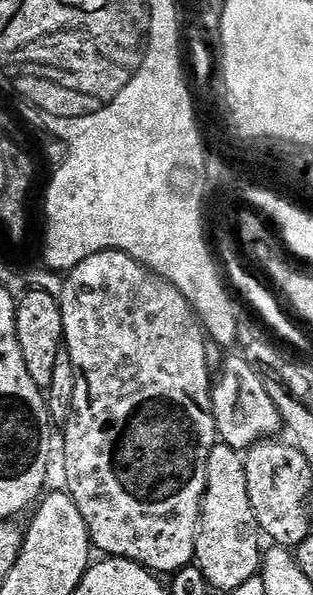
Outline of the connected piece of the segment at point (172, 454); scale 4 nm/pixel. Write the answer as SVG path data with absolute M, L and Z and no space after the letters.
M108 250L96 253L92 257L88 257L79 267L75 267L73 271L65 276L66 284L62 287L62 295L60 294L60 302L62 304L62 334L64 336L64 349L70 354L70 360L74 366L76 373L76 393L74 394L74 408L70 414L70 419L64 424L66 431L66 483L68 494L76 501L76 505L80 509L80 513L84 517L84 521L90 530L90 541L95 548L98 547L106 557L121 557L130 559L134 563L139 563L141 567L157 573L162 577L173 576L175 571L182 571L184 568L194 563L194 550L196 549L196 537L198 536L198 522L202 520L202 498L206 493L206 478L208 477L208 457L212 453L215 443L219 442L216 421L213 415L213 401L211 399L212 392L212 370L208 367L207 358L204 355L204 347L206 346L208 335L204 330L203 324L198 318L198 314L193 304L186 299L184 293L172 285L164 277L151 271L146 264L134 259L130 255L126 255L122 251Z

